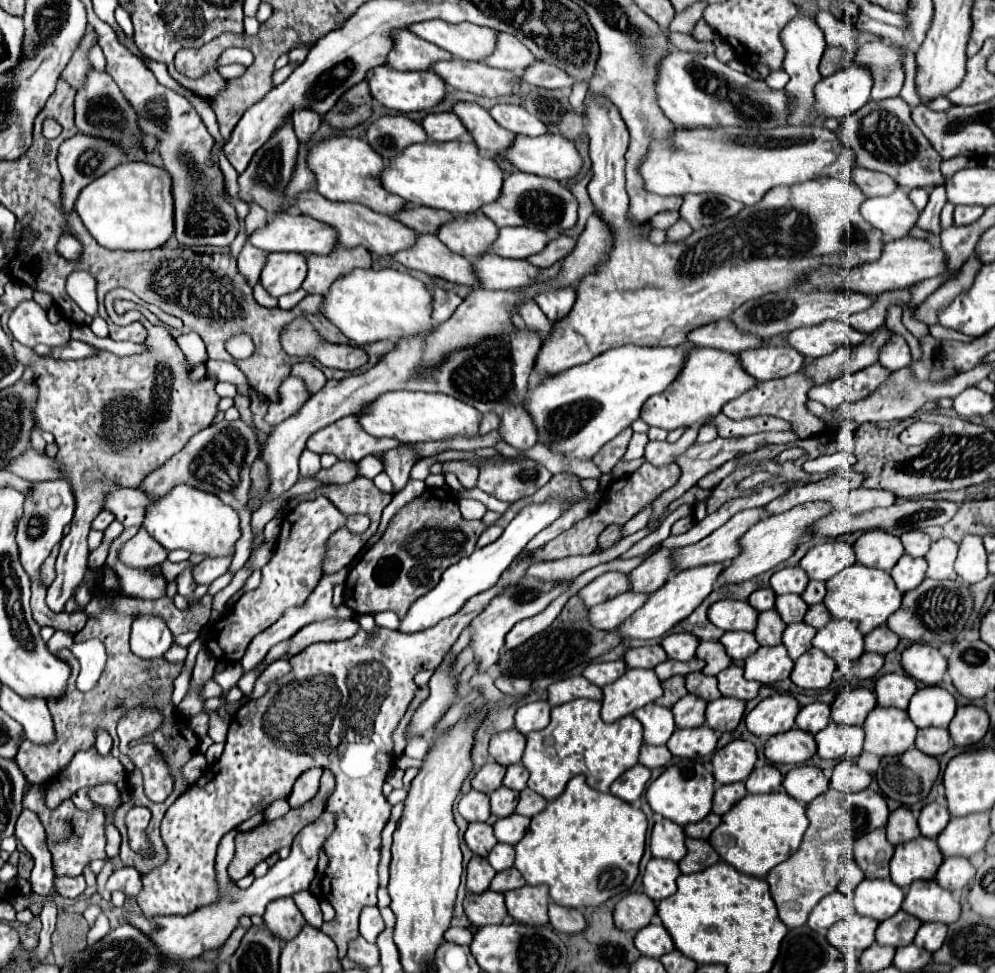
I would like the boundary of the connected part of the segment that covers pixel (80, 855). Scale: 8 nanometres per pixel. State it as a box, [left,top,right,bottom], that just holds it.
[23,785,105,877]

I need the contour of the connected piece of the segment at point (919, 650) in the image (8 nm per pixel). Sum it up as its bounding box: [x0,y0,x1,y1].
[903,643,947,685]

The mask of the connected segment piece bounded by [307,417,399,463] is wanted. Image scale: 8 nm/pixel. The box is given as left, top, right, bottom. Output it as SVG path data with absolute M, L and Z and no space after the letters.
M343 417L321 431L313 433L307 441L307 449L313 453L331 453L343 461L357 463L367 455L387 451L391 447L397 447L397 439L377 439L367 435L353 417Z

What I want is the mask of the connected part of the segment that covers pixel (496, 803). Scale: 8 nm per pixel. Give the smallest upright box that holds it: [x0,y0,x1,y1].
[489,787,519,817]

